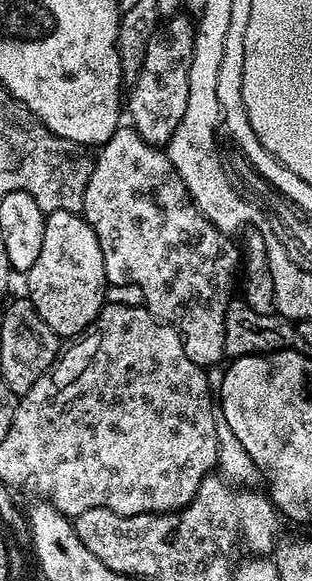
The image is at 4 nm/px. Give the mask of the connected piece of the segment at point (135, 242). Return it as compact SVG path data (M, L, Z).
M118 126L117 132L100 144L98 151L101 152L93 159L80 214L95 229L95 237L99 237L106 284L119 286L131 282L141 287L153 287L153 279L157 279L157 271L161 271L161 267L153 267L153 227L205 227L205 216L189 198L168 154L160 146L143 141L133 126Z

